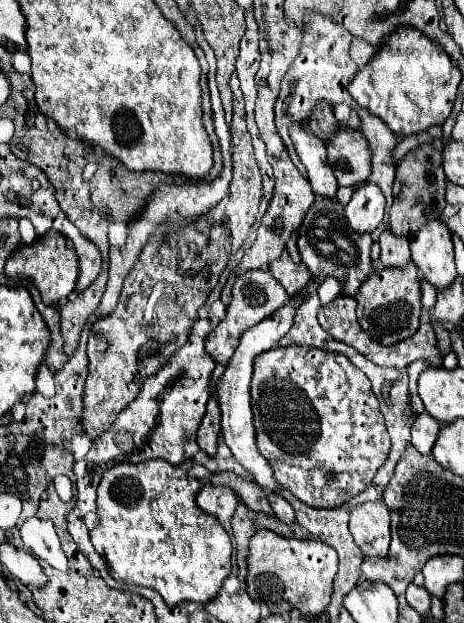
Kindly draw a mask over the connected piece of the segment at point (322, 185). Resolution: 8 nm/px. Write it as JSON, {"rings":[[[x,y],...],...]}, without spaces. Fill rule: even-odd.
{"rings":[[[302,124],[290,126],[290,138],[292,138],[292,144],[296,148],[300,162],[308,170],[308,180],[310,180],[314,194],[336,196],[338,184],[336,184],[332,168],[326,162],[324,142],[320,142],[320,138],[316,138],[314,134],[310,134],[310,130]]]}

